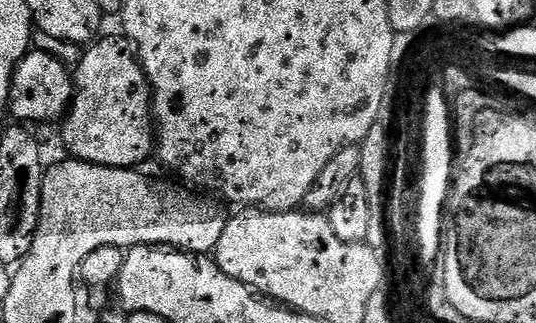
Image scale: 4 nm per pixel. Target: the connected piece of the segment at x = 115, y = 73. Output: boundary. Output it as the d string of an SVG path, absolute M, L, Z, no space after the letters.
M111 35L108 39L96 38L80 54L77 66L73 71L75 98L71 101L71 110L62 120L63 143L71 150L74 158L84 163L96 163L102 167L138 168L147 158L152 158L157 147L157 127L153 122L153 96L147 74L139 63L139 56L126 37Z

